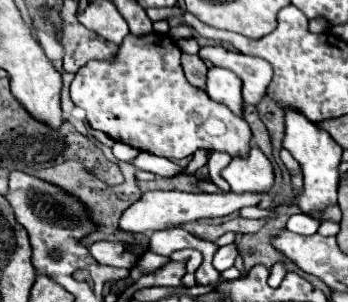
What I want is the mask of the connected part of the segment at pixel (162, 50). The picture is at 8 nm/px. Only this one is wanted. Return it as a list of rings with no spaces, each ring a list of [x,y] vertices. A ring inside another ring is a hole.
[[[128,33],[112,59],[88,61],[78,69],[70,97],[86,111],[92,129],[106,133],[114,141],[128,143],[140,151],[166,159],[184,159],[196,149],[244,155],[250,149],[250,127],[224,105],[212,101],[206,91],[192,87],[180,65],[180,47],[170,35],[148,33],[136,37]]]

